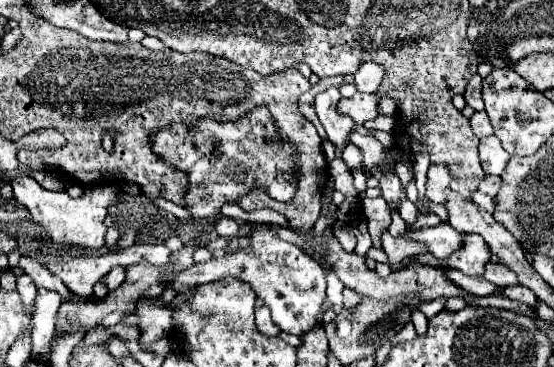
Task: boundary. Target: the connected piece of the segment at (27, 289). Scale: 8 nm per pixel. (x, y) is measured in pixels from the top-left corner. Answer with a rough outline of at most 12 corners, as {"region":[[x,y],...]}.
{"region":[[28,275],[16,279],[22,305],[30,309],[36,299],[36,285]]}

